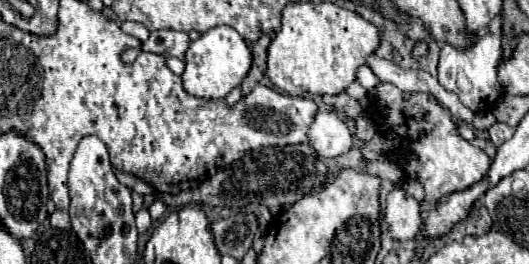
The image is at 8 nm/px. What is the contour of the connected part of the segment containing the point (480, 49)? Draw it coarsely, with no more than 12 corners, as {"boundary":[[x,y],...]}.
{"boundary":[[502,20],[472,48],[442,46],[438,82],[472,112],[502,94]]}

